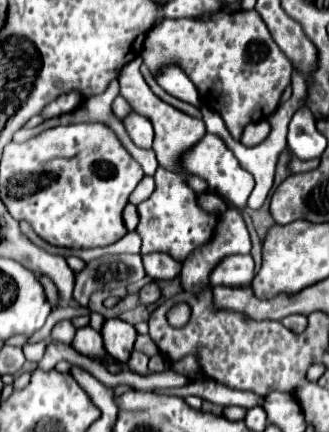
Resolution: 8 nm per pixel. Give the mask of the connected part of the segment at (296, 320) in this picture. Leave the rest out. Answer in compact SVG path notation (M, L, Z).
M288 315L286 319L280 321L284 327L288 327L294 333L300 333L302 329L306 329L306 317L304 315Z

